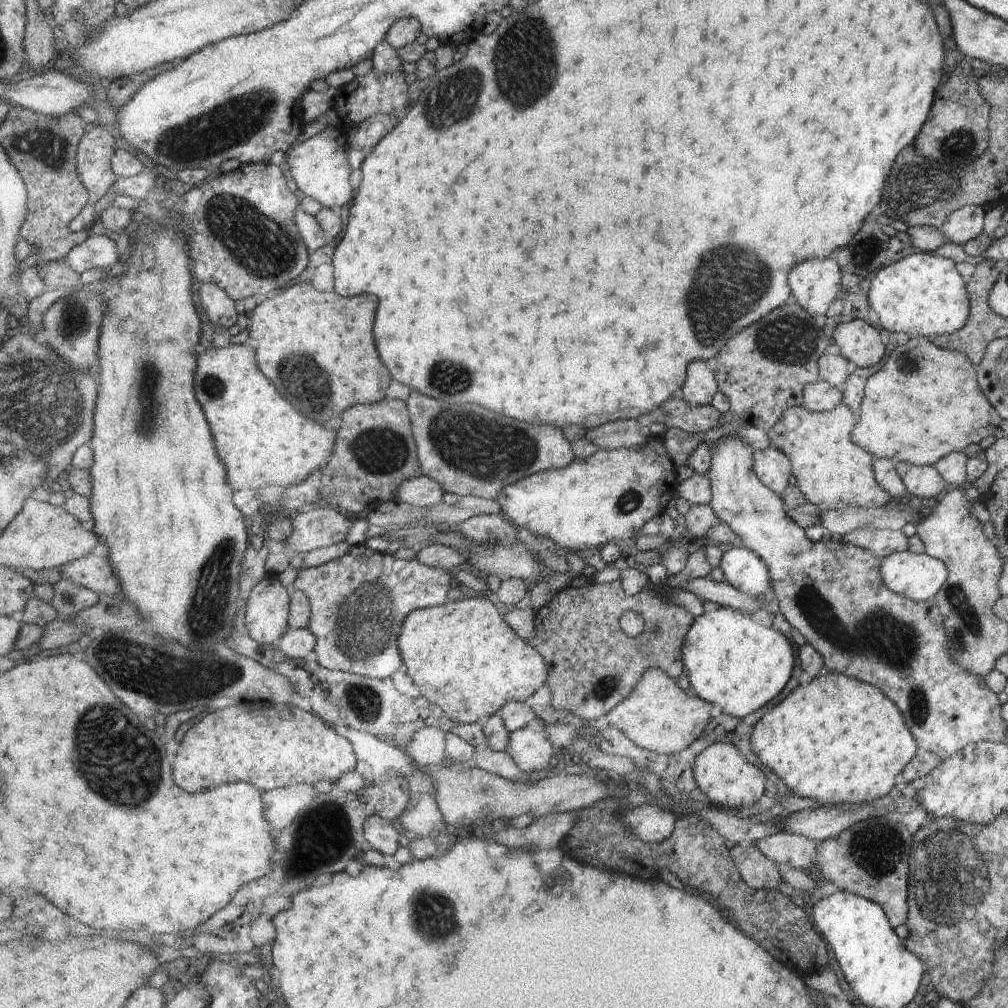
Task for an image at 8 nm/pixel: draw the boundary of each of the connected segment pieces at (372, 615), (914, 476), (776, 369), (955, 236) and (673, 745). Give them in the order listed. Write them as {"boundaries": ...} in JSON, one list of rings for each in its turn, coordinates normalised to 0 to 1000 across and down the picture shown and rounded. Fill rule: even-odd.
{"boundaries":[[[[361,541],[350,542],[344,550],[322,559],[321,561],[298,564],[295,575],[292,577],[291,581],[293,585],[302,587],[307,592],[310,601],[310,610],[308,611],[306,623],[309,624],[309,627],[312,627],[313,631],[315,633],[313,642],[312,643],[314,656],[323,664],[328,664],[329,666],[344,666],[345,668],[366,673],[374,673],[376,675],[386,674],[386,671],[388,671],[390,667],[400,664],[400,652],[399,647],[395,642],[395,635],[399,629],[402,614],[411,605],[433,602],[446,596],[444,589],[450,581],[450,572],[445,568],[445,565],[438,565],[419,560],[415,555],[397,556],[382,548],[370,547],[368,544],[364,544],[364,542]]],[[[890,457],[887,458],[887,465],[896,479],[901,494],[928,494],[934,486],[940,485],[938,478],[925,462],[909,463]]],[[[786,298],[759,312],[753,321],[745,321],[737,329],[731,329],[720,337],[716,347],[707,356],[700,357],[700,362],[708,371],[710,385],[715,388],[725,401],[727,415],[735,415],[739,421],[747,422],[756,428],[763,427],[778,407],[796,403],[796,385],[801,380],[812,377],[811,356],[822,343],[814,324],[811,324],[807,314]]],[[[957,203],[945,211],[939,213],[937,221],[933,224],[932,228],[938,233],[938,240],[955,242],[959,239],[964,239],[970,232],[973,232],[976,223],[976,209],[969,203]]],[[[655,663],[642,664],[630,685],[606,705],[602,714],[614,721],[630,740],[659,749],[672,748],[689,736],[703,714],[705,697],[678,687],[670,675]]]]}

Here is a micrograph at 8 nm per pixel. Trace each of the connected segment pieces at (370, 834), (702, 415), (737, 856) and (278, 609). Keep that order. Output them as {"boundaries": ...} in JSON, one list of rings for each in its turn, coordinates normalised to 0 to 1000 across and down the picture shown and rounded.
{"boundaries":[[[[372,809],[363,813],[361,824],[364,835],[376,846],[390,849],[396,845],[398,825],[391,815]]],[[[666,395],[656,403],[656,407],[660,409],[660,423],[675,425],[688,431],[695,431],[717,421],[717,411],[704,401],[687,404],[678,395]]],[[[747,837],[728,838],[725,849],[735,869],[745,881],[772,883],[775,875],[771,860],[761,853]]],[[[264,568],[261,575],[251,584],[244,601],[244,622],[248,630],[260,640],[270,640],[289,624],[287,619],[288,599],[290,594],[285,589],[277,571]]]]}

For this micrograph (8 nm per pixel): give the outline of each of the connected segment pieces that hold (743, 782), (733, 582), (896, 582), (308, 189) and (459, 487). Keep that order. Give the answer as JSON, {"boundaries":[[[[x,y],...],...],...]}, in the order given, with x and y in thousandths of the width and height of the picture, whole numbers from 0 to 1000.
{"boundaries":[[[[713,736],[703,739],[689,751],[688,767],[690,781],[701,797],[728,804],[737,798],[749,799],[757,788],[760,774],[755,765],[742,757],[728,739]]],[[[718,543],[712,563],[719,577],[735,589],[755,592],[764,583],[760,560],[742,544]]],[[[902,546],[884,549],[876,553],[872,559],[873,575],[886,589],[897,594],[913,598],[926,594],[938,574],[939,566],[937,560],[921,550],[908,550]]],[[[324,125],[318,131],[291,146],[283,157],[281,167],[288,173],[296,188],[315,198],[321,205],[342,204],[351,194],[348,183],[349,163],[347,162],[345,129],[340,126]]],[[[412,389],[403,398],[412,437],[415,440],[415,451],[420,471],[438,480],[440,488],[453,490],[456,493],[469,491],[480,495],[489,495],[506,480],[524,472],[552,465],[563,465],[570,457],[565,431],[551,422],[530,422],[515,419],[493,409],[481,407],[479,403],[461,401],[447,403],[436,397],[430,397],[418,389]]]]}

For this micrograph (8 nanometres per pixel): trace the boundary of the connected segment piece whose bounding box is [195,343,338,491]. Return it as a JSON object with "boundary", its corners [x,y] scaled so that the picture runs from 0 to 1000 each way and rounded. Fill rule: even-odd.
{"boundary":[[[227,341],[205,347],[197,355],[193,385],[205,417],[209,417],[213,444],[233,487],[297,480],[313,464],[327,458],[335,428],[322,427],[295,409],[259,369],[254,346],[248,342]]]}

